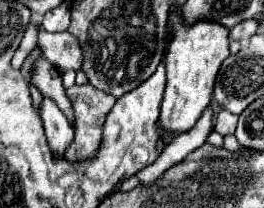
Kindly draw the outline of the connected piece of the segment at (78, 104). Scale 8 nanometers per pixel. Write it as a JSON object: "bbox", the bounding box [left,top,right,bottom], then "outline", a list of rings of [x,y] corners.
{"bbox":[65,84,116,162],"outline":[[[89,84],[71,86],[67,90],[67,98],[73,106],[75,138],[71,146],[67,146],[65,158],[71,162],[93,158],[99,148],[105,116],[113,108],[116,98],[95,90]]]}

